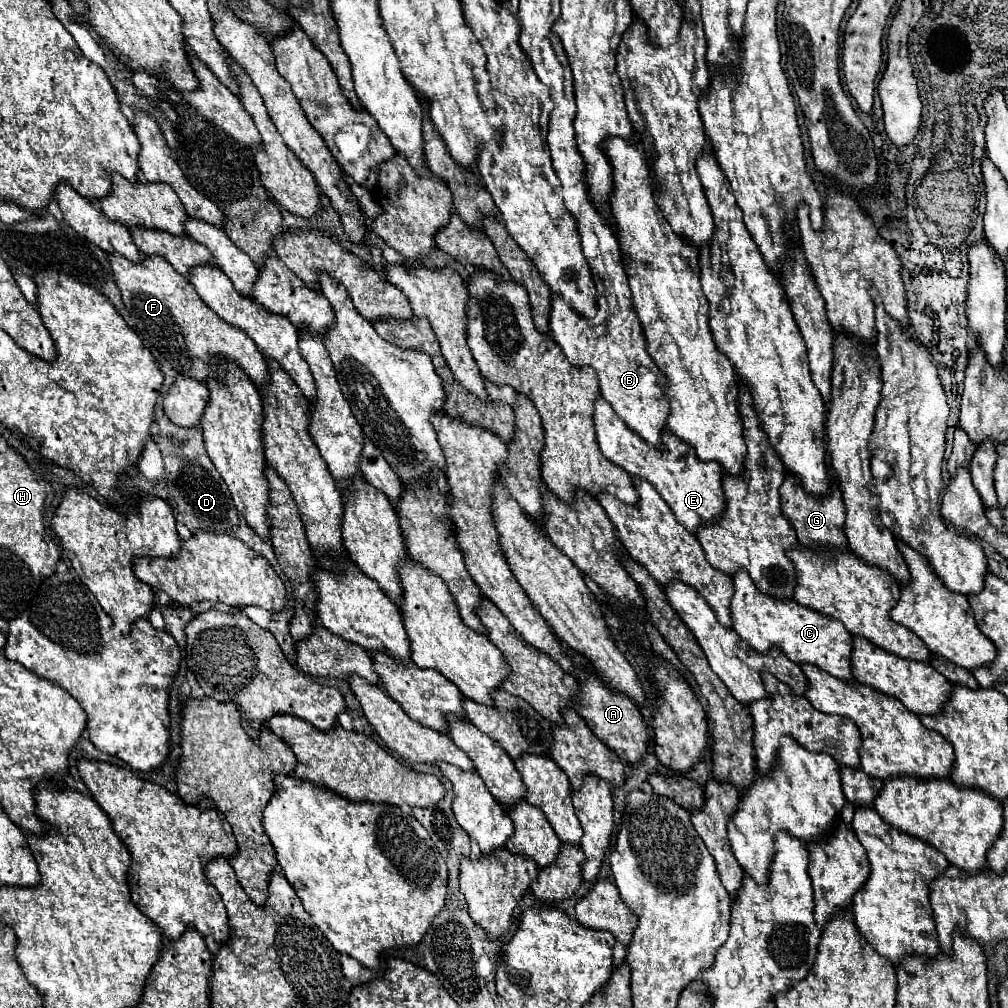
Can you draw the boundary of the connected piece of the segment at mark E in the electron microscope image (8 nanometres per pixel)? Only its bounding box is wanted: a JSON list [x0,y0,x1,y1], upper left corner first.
[594,396,726,532]

